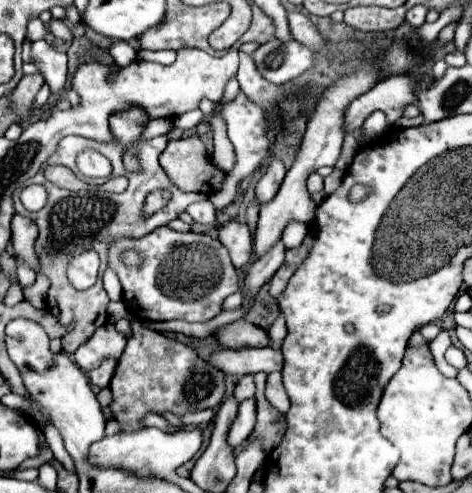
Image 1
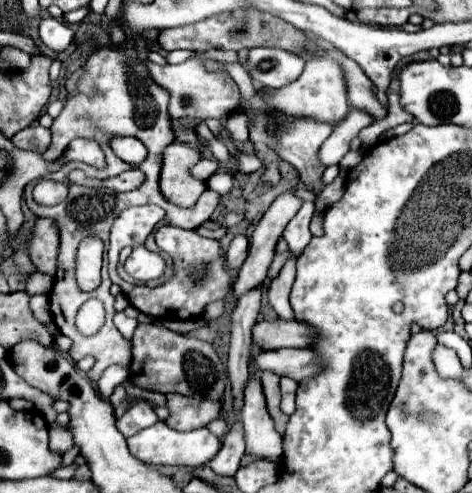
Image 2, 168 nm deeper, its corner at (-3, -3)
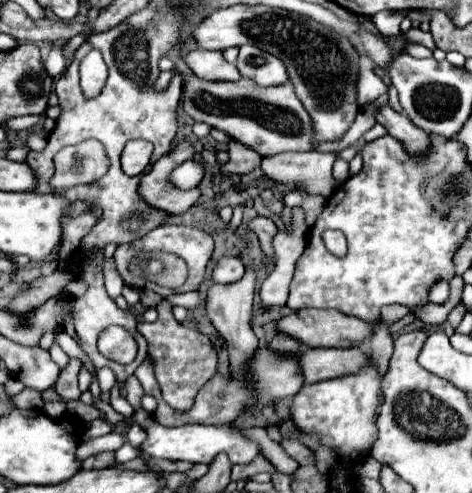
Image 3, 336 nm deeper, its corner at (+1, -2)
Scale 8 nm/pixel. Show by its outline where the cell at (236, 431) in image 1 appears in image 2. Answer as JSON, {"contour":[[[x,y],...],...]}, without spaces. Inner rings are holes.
{"contour":[[[235,421],[231,431],[227,433],[227,437],[223,439],[221,451],[209,463],[209,467],[217,475],[235,475],[239,469],[239,461],[241,461],[243,453],[245,453],[245,435],[243,435],[241,421]]]}

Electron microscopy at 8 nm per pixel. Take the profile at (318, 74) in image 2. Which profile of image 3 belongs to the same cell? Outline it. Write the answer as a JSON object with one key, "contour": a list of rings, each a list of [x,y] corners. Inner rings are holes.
{"contour":[[[361,66],[357,74],[357,104],[365,106],[379,98],[379,94],[387,92],[387,86],[383,80],[373,72],[369,66]]]}

